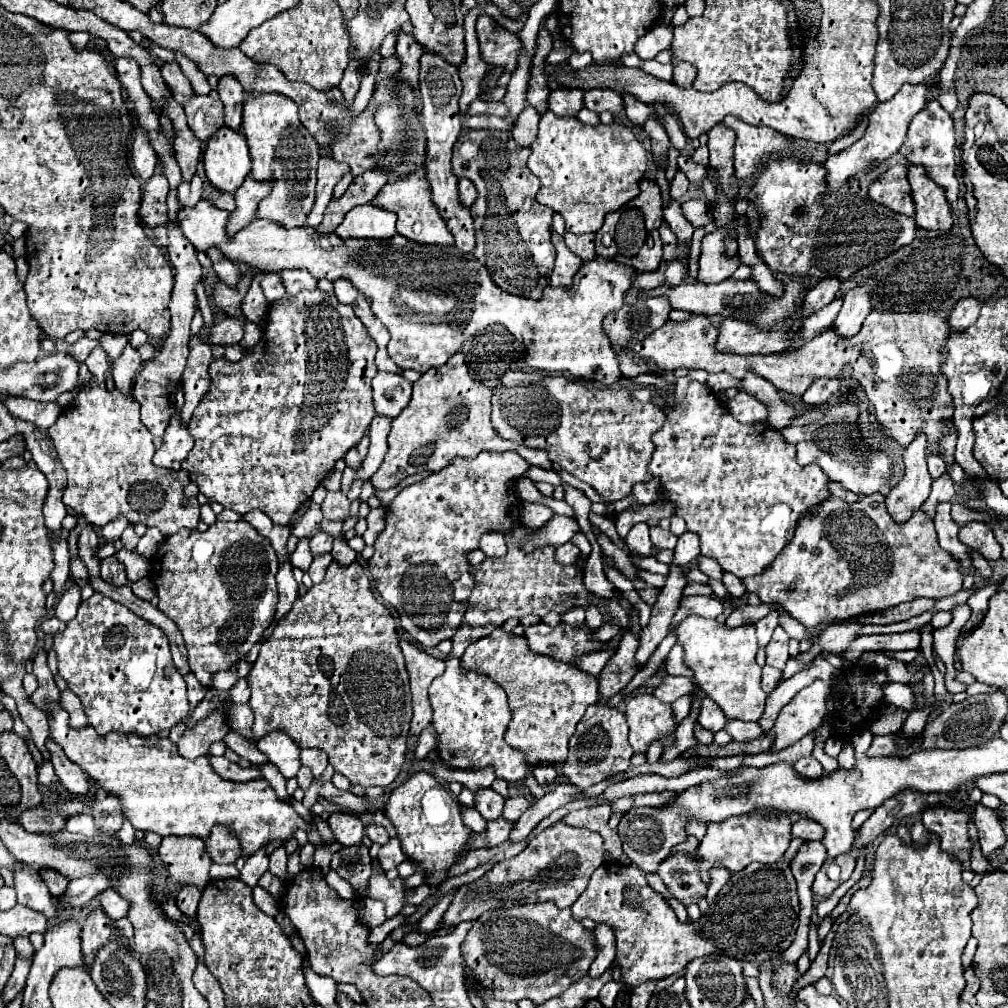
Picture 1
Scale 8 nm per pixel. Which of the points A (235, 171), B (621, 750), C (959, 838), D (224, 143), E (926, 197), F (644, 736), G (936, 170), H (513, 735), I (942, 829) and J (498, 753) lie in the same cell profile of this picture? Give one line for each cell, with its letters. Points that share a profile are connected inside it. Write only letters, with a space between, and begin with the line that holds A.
A D
B
C I
E
F
G
H
J

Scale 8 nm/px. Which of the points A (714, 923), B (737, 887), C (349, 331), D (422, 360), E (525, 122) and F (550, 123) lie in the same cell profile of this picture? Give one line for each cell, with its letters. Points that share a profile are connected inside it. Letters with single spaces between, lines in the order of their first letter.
A B
C
D
E
F

